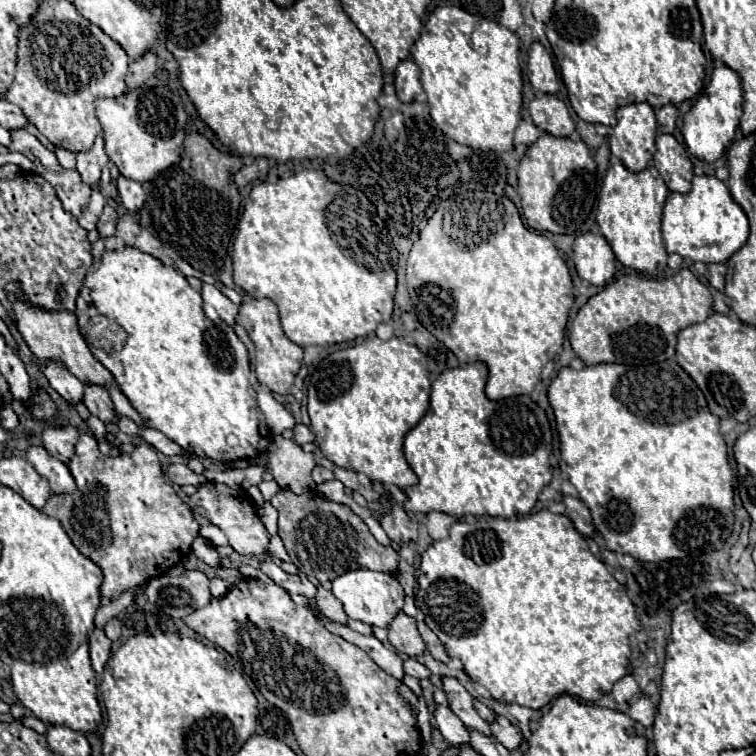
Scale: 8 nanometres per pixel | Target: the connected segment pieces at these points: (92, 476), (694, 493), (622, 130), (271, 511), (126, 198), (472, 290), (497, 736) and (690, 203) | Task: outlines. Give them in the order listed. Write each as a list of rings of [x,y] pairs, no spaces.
[[[81,435],[79,443],[75,445],[75,455],[67,467],[73,473],[77,491],[51,493],[41,511],[59,519],[73,545],[103,569],[105,579],[101,585],[101,595],[117,599],[123,591],[139,587],[151,577],[169,571],[191,553],[191,543],[199,535],[199,523],[193,519],[191,509],[179,499],[173,485],[167,483],[157,453],[151,445],[139,445],[131,453],[107,457],[99,451],[93,435]]]
[[[663,361],[645,367],[627,367],[617,363],[601,363],[583,367],[579,371],[571,367],[563,367],[557,377],[551,381],[547,389],[549,403],[555,413],[559,443],[561,443],[561,459],[559,467],[569,477],[569,481],[579,491],[579,499],[589,507],[595,529],[603,535],[609,551],[627,553],[637,561],[665,561],[665,559],[683,559],[683,557],[699,557],[705,553],[713,553],[723,547],[733,531],[733,469],[727,459],[727,445],[723,435],[719,433],[719,419],[709,411],[705,395],[693,383],[693,379],[675,363]]]
[[[635,103],[617,109],[617,125],[609,137],[611,155],[617,157],[631,173],[649,167],[655,153],[657,119],[647,103]]]
[[[265,502],[259,510],[261,521],[271,536],[278,533],[278,512],[270,502]]]
[[[119,175],[115,179],[115,187],[117,187],[121,201],[129,213],[135,213],[137,209],[141,209],[141,203],[145,203],[145,191],[137,181]]]
[[[463,191],[461,195],[453,195],[453,199],[447,199],[445,203],[441,203],[441,207],[435,211],[435,215],[427,221],[425,229],[419,233],[419,241],[413,243],[413,249],[409,253],[409,259],[407,259],[407,289],[409,289],[411,301],[415,305],[419,323],[429,333],[433,333],[449,351],[453,351],[455,357],[459,359],[459,363],[483,361],[489,367],[485,395],[491,401],[517,397],[517,395],[529,395],[535,389],[535,385],[541,377],[543,365],[553,361],[561,353],[561,345],[563,345],[563,337],[565,337],[565,325],[567,325],[567,319],[569,319],[569,309],[573,305],[573,281],[571,281],[569,269],[567,269],[565,261],[559,257],[559,251],[553,245],[553,241],[547,239],[541,233],[529,231],[523,225],[521,217],[517,213],[517,207],[507,197],[499,197],[499,195],[489,193],[489,191]]]
[[[495,715],[495,719],[489,723],[489,729],[491,729],[491,737],[497,743],[501,743],[503,747],[507,747],[507,749],[517,749],[519,747],[521,735],[505,717]]]
[[[693,177],[693,187],[687,195],[671,193],[663,209],[661,235],[667,253],[677,253],[689,261],[701,261],[705,265],[725,263],[735,251],[739,251],[749,237],[749,221],[741,207],[733,203],[727,185],[715,177]]]

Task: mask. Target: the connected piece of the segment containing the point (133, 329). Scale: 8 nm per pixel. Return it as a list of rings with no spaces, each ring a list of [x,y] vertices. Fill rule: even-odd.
[[[135,247],[105,253],[85,277],[83,289],[77,297],[75,315],[91,353],[111,371],[115,383],[143,417],[147,427],[161,431],[165,437],[199,459],[209,457],[219,463],[231,463],[235,459],[253,459],[267,451],[271,431],[265,425],[263,411],[257,405],[257,395],[249,381],[251,365],[247,347],[227,323],[205,317],[201,295],[191,289],[181,273],[165,267],[159,259]],[[99,317],[115,321],[125,329],[127,339],[119,351],[115,341],[109,339],[111,335],[93,325],[93,319]]]

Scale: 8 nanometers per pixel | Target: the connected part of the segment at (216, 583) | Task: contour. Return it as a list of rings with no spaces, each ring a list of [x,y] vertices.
[[[219,577],[209,579],[209,591],[213,597],[221,597],[221,595],[225,595],[225,591],[229,591],[229,583],[219,579]]]

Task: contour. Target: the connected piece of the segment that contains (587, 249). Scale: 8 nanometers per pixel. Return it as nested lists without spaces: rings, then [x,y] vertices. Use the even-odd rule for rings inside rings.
[[[579,235],[573,243],[573,261],[579,277],[589,285],[601,287],[613,279],[615,255],[603,235]]]

